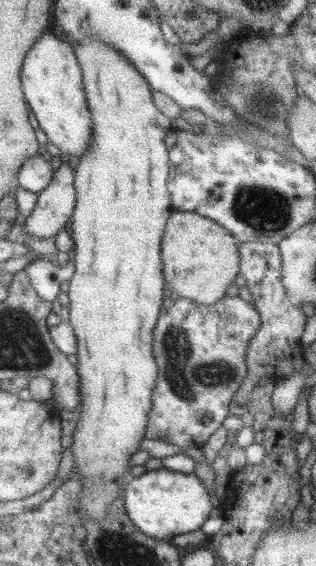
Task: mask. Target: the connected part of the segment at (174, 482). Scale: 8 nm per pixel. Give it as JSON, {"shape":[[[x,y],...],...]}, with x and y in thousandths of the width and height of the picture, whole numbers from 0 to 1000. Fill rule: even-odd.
{"shape":[[[519,825],[418,843],[396,857],[386,880],[424,931],[494,956],[538,958],[551,945],[633,935],[677,896],[649,857],[611,836],[579,837]]]}

